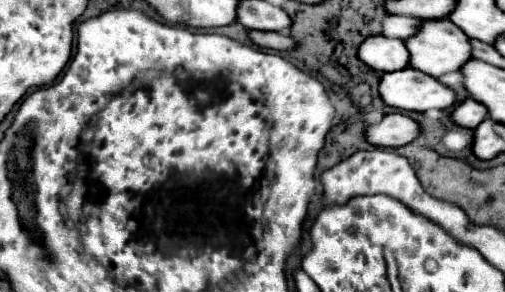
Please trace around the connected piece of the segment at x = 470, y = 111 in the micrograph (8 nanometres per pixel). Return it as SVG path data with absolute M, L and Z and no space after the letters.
M473 99L463 101L453 111L453 121L457 125L469 127L469 129L475 129L475 125L479 125L485 117L487 117L487 107L483 107L483 103L477 103Z

